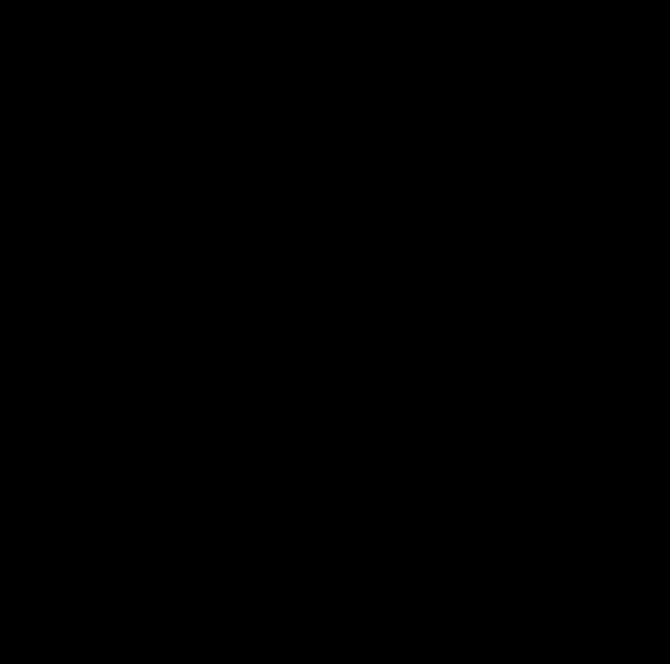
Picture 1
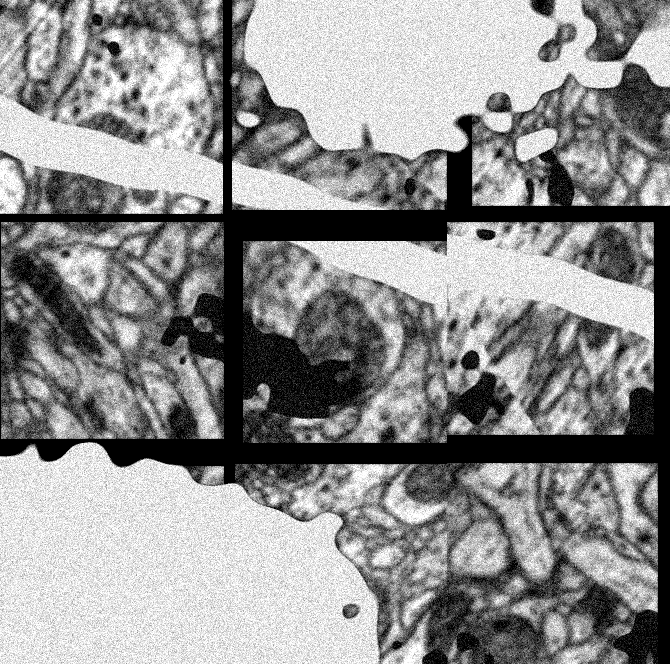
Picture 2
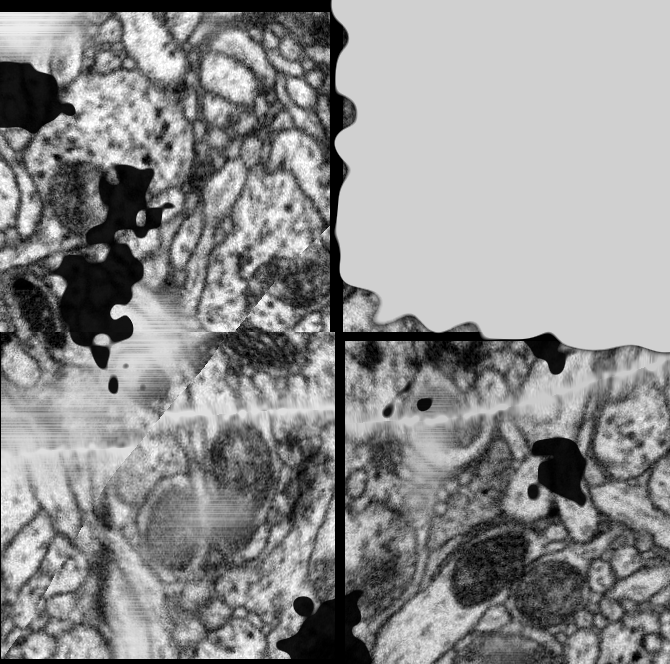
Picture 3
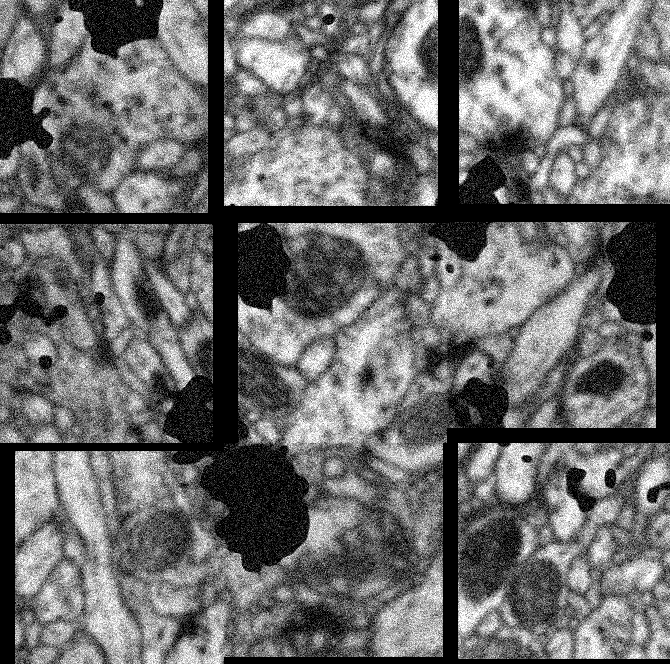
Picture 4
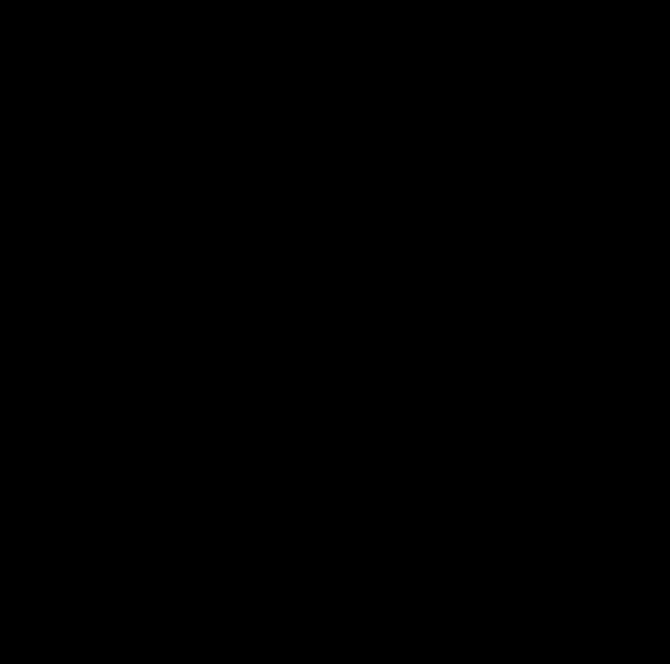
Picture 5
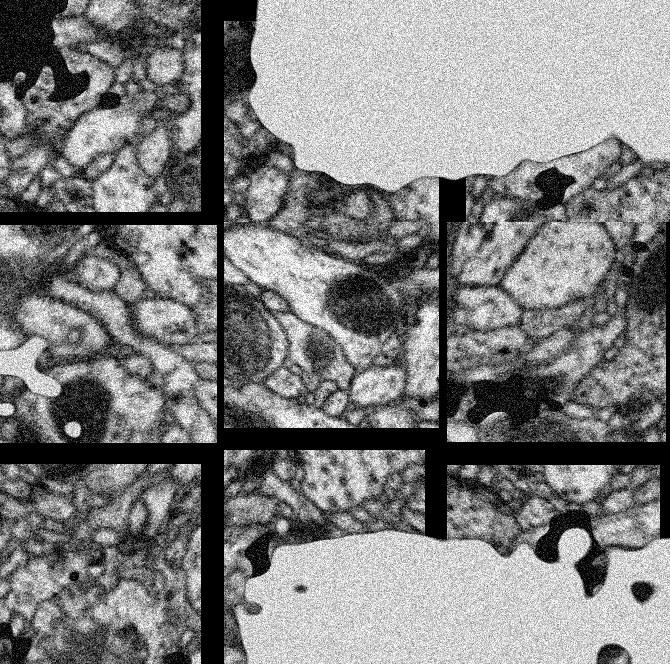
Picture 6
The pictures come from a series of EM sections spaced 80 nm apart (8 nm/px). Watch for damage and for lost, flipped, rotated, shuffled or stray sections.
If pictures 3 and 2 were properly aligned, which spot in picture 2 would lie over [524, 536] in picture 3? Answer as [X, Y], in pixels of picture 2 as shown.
[480, 586]

